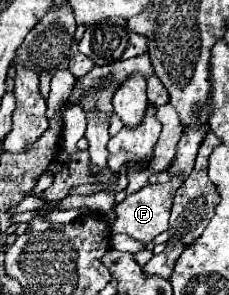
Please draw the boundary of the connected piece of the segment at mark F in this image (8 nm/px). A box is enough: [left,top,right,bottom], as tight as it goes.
[111,176,183,244]

